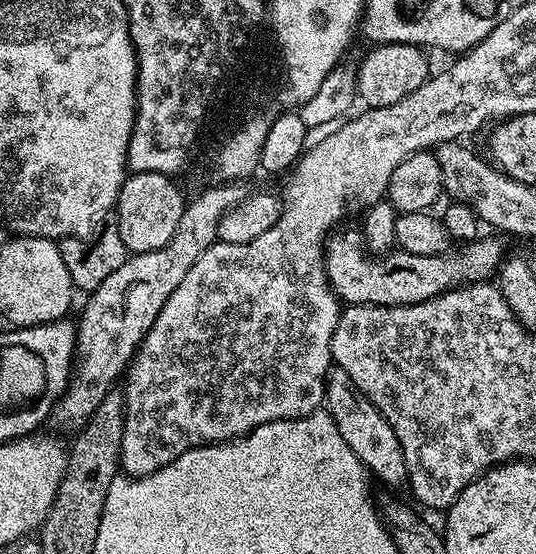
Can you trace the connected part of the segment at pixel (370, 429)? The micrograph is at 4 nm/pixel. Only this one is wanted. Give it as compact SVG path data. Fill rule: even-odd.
M335 366L329 368L328 379L324 381L324 404L338 426L338 434L342 434L346 446L354 450L354 454L363 462L365 468L370 470L371 475L375 479L377 476L384 484L393 484L394 487L403 489L408 482L408 471L398 434L394 434L390 422L382 418L370 398L366 398L366 394L362 394L362 390L354 386L346 370Z

